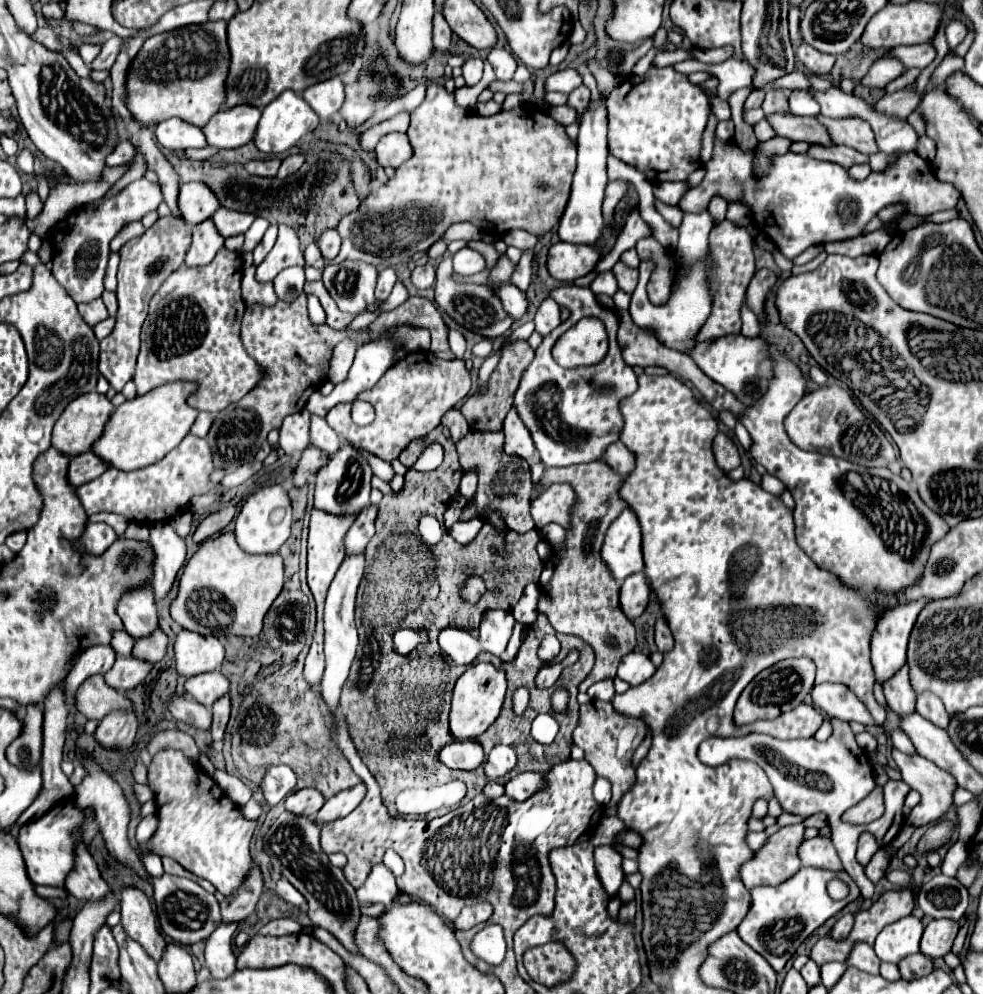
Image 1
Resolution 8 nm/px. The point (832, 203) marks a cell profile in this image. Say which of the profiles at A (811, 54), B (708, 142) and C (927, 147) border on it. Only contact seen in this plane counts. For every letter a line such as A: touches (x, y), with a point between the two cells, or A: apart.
A: apart
B: touches (712, 152)
C: touches (922, 157)

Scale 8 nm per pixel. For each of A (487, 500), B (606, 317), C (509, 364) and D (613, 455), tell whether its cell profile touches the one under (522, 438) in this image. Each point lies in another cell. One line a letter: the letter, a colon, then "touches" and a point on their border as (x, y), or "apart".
A: touches (511, 453)
B: touches (528, 429)
C: touches (505, 417)
D: apart

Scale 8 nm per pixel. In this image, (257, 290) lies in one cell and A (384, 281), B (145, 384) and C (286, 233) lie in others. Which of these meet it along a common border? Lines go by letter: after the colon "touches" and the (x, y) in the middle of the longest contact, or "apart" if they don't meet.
A: apart
B: touches (241, 288)
C: touches (259, 279)

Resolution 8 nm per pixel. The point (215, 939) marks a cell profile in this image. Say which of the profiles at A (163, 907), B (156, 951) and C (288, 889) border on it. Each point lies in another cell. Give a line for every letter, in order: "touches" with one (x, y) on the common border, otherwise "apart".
A: touches (212, 932)
B: apart
C: apart

